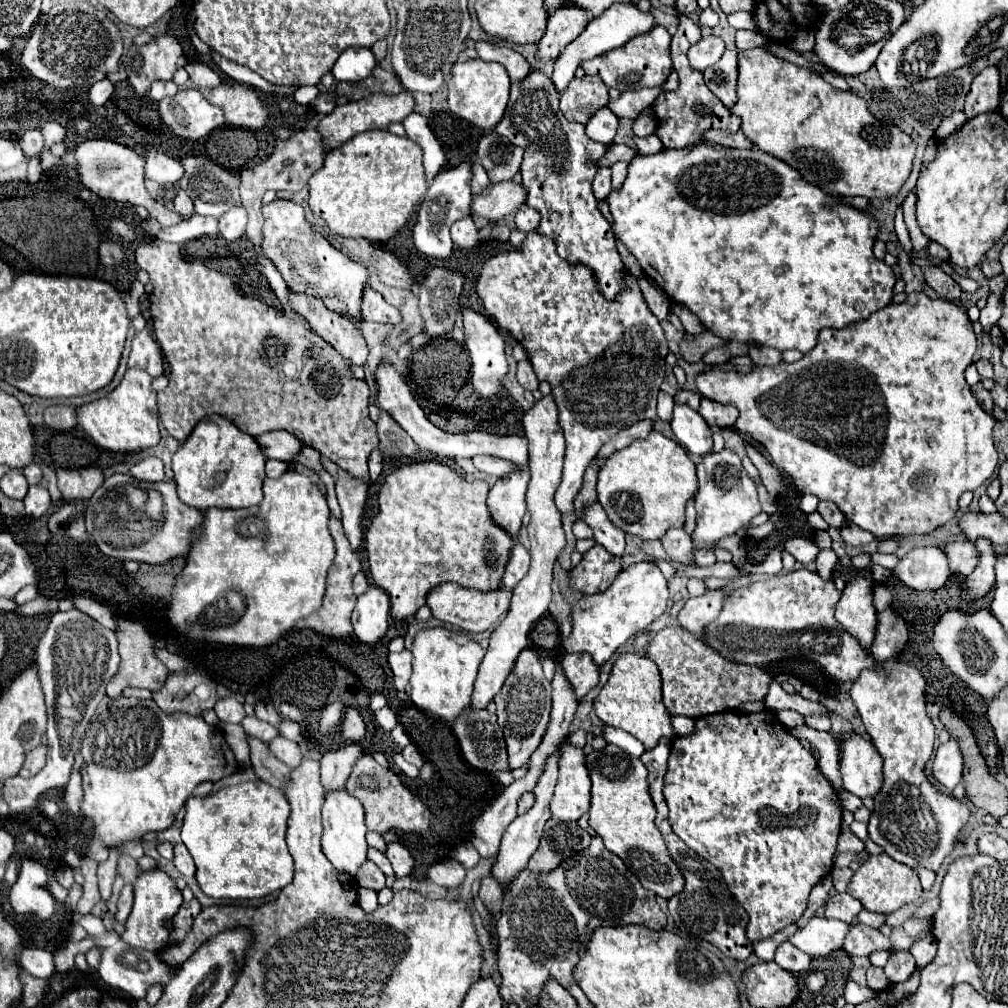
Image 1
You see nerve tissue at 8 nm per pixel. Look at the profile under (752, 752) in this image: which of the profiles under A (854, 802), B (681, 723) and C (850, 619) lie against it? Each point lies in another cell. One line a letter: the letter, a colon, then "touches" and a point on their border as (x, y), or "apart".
A: touches (839, 800)
B: touches (689, 732)
C: apart

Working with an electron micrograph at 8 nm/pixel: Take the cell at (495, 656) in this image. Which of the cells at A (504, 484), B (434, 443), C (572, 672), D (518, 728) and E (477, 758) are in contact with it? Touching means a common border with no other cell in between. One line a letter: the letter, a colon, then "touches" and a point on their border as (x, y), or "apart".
A: touches (527, 487)
B: touches (527, 447)
C: apart
D: touches (510, 671)
E: touches (476, 707)

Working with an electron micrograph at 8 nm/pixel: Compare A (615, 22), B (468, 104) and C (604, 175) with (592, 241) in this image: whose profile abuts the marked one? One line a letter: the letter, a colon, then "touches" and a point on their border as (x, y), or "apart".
A: touches (554, 86)
B: touches (501, 118)
C: touches (591, 185)

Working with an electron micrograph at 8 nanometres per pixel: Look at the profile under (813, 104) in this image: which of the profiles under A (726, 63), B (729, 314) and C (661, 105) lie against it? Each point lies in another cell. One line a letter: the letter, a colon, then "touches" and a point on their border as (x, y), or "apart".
A: touches (736, 81)
B: touches (794, 170)
C: touches (735, 115)

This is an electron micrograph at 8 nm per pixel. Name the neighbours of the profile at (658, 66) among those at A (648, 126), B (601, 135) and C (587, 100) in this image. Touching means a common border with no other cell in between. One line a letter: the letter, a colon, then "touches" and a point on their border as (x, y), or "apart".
A: apart
B: apart
C: touches (599, 79)

